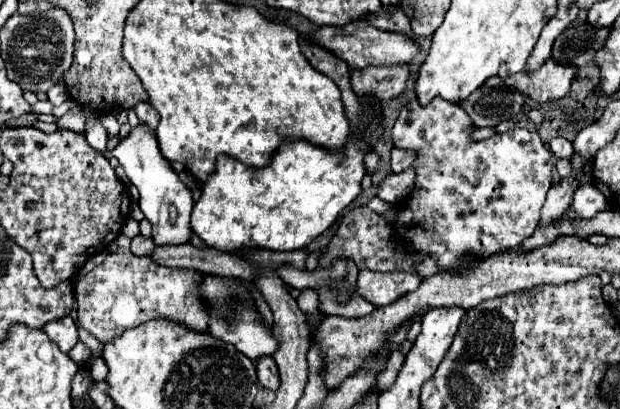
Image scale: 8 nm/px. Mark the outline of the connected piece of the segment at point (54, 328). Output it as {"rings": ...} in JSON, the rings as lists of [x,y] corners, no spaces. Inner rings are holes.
{"rings":[[[69,315],[63,317],[63,319],[55,319],[55,321],[47,323],[43,327],[43,331],[51,337],[51,341],[55,341],[59,345],[59,349],[63,353],[69,353],[75,347],[75,343],[79,341],[77,325],[73,323],[73,319]]]}

